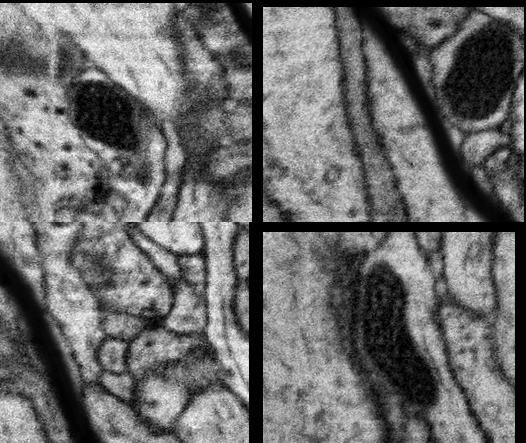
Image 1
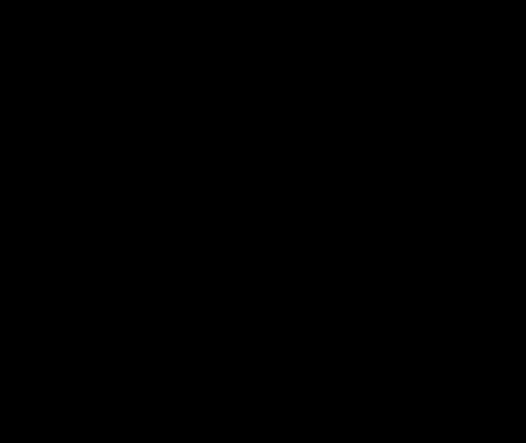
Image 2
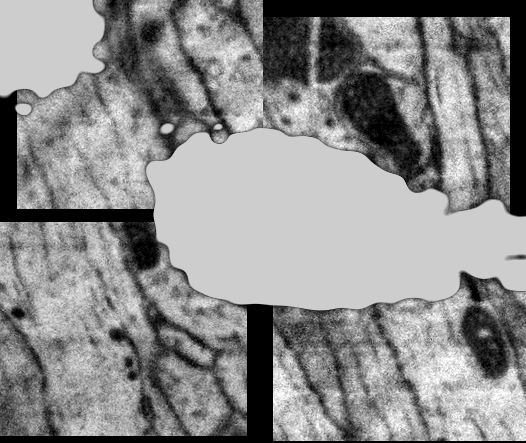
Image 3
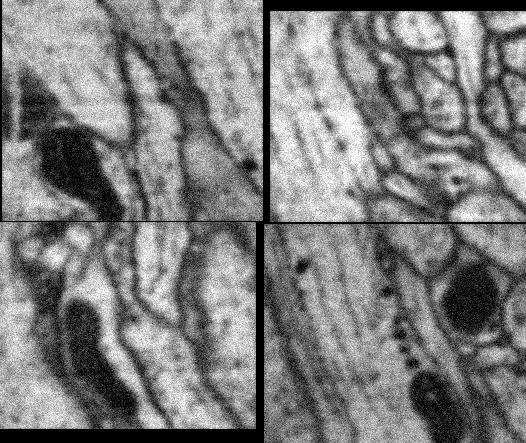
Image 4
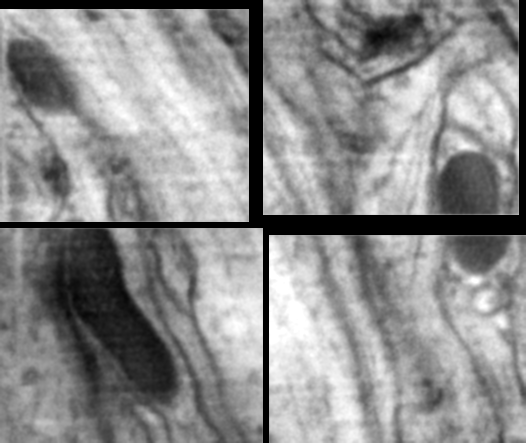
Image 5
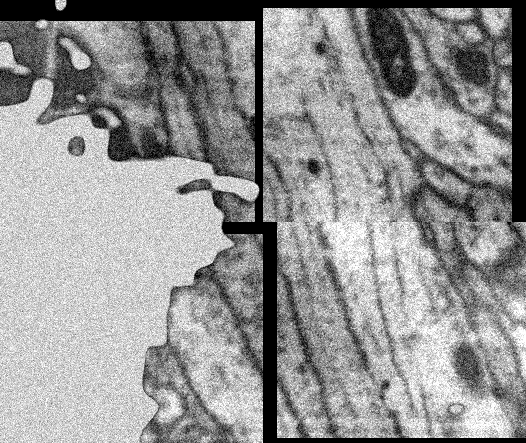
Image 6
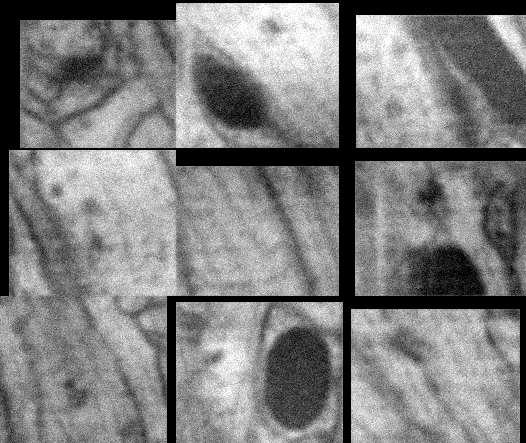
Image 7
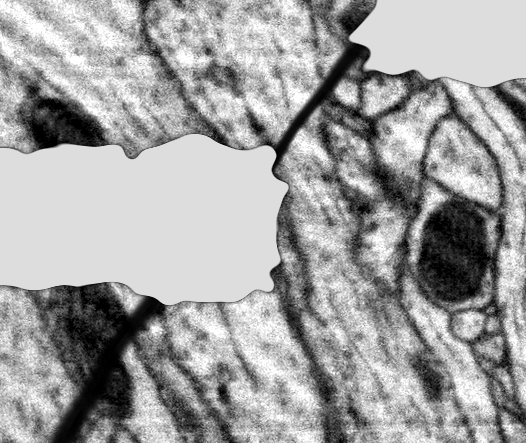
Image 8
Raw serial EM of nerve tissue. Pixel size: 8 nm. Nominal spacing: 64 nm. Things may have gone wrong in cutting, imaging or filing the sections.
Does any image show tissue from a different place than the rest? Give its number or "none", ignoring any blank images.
none

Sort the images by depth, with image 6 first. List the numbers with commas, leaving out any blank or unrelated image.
6, 3, 4, 1, 8, 7, 5

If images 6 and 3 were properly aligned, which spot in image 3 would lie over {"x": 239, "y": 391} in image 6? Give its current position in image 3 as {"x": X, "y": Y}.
{"x": 262, "y": 115}

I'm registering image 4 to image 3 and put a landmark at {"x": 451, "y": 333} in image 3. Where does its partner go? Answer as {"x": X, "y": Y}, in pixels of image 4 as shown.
{"x": 401, "y": 398}

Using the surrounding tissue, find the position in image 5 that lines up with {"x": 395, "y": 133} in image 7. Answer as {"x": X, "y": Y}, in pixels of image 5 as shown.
{"x": 30, "y": 400}

